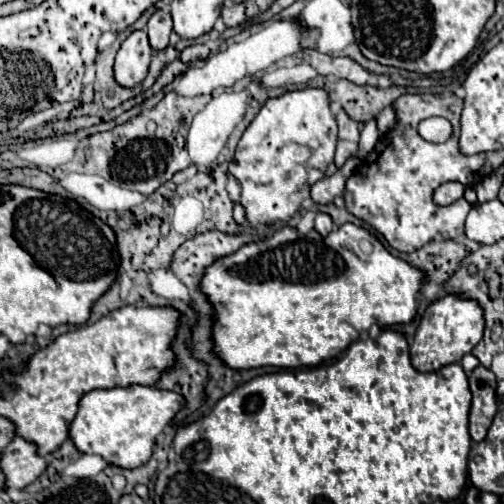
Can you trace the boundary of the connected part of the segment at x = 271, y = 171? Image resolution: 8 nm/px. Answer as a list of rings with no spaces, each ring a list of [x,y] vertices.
[[[322,88],[290,90],[282,96],[268,98],[256,118],[242,134],[234,160],[228,170],[240,180],[240,204],[250,224],[286,222],[298,212],[310,186],[324,178],[328,164],[334,160],[338,124],[330,112],[328,94]]]

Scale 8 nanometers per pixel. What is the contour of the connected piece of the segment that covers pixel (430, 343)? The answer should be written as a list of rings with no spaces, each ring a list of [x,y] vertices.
[[[446,294],[438,300],[434,300],[414,334],[414,342],[410,346],[412,366],[418,372],[436,372],[446,364],[460,362],[460,358],[474,350],[474,346],[482,340],[482,326],[486,326],[484,320],[484,308],[474,298],[462,298],[460,294]]]

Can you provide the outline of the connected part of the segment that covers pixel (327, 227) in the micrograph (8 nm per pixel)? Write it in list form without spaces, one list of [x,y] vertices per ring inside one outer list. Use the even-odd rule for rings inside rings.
[[[320,212],[320,214],[316,216],[316,224],[314,224],[314,228],[316,228],[316,230],[322,234],[322,236],[330,234],[330,232],[332,232],[332,228],[334,228],[334,222],[332,222],[330,214],[324,214],[324,212]]]

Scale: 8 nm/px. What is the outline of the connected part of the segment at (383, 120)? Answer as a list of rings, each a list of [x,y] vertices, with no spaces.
[[[386,106],[386,110],[382,110],[382,112],[376,116],[376,124],[378,124],[380,134],[386,134],[388,130],[391,130],[394,122],[396,122],[396,118],[394,118],[394,110],[392,110],[390,106]]]

